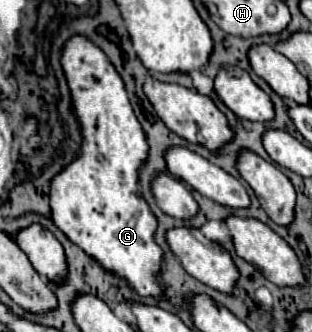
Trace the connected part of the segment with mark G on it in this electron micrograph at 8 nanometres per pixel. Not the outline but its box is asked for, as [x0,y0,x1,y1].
[50,37,164,299]

